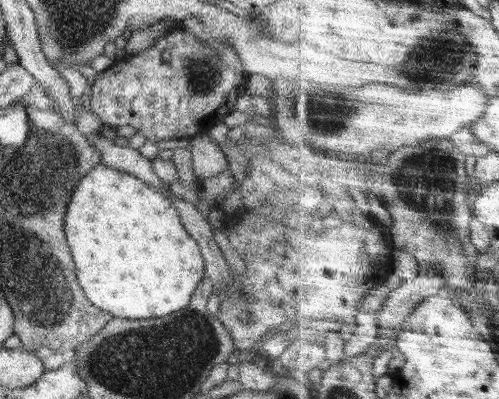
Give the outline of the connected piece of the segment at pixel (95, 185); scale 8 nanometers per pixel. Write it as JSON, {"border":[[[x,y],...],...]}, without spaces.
{"border":[[[102,163],[93,167],[71,196],[64,217],[64,230],[76,277],[89,303],[110,311],[114,318],[162,317],[185,309],[205,277],[204,258],[198,244],[183,229],[182,218],[168,196],[140,179]]]}

